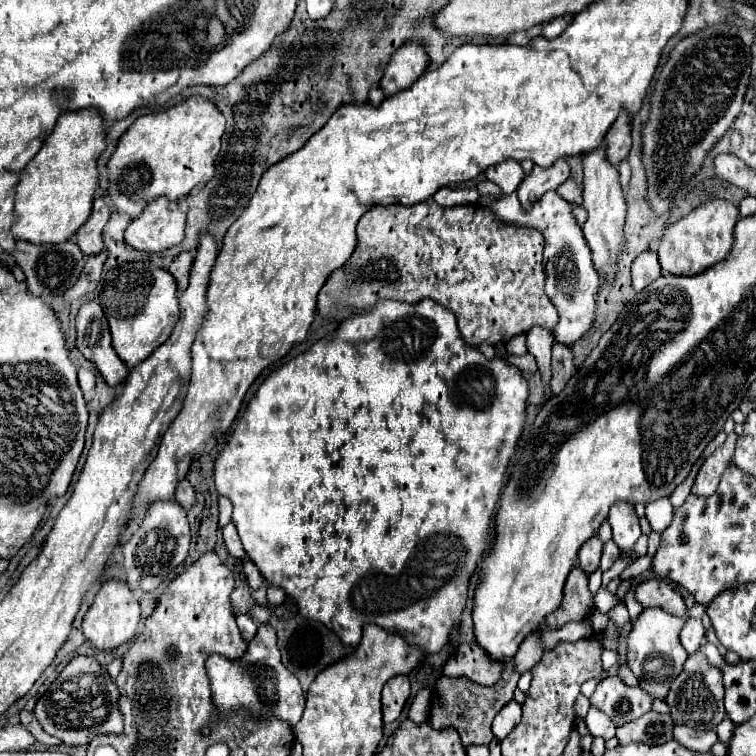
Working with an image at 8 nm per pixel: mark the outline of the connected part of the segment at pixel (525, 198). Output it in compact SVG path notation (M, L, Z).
M557 160L551 168L539 168L523 178L523 182L517 188L519 202L525 210L529 210L547 190L555 190L559 184L563 184L569 178L569 164L567 160Z

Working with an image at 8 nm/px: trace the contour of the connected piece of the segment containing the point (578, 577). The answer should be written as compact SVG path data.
M575 566L565 582L565 596L561 606L547 616L547 624L561 628L571 620L585 620L593 612L593 596L587 586L587 574Z

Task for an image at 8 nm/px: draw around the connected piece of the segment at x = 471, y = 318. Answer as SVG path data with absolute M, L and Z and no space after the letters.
M427 198L415 206L375 206L361 216L357 224L357 238L359 244L349 262L343 268L331 272L319 292L317 310L323 320L343 322L357 312L367 312L375 302L385 298L409 304L431 298L445 304L445 308L457 316L461 336L469 346L481 346L485 342L497 346L509 342L517 334L531 330L533 326L553 330L557 324L559 316L555 306L547 300L543 290L543 234L535 228L505 224L481 204L443 208L435 204L433 198Z

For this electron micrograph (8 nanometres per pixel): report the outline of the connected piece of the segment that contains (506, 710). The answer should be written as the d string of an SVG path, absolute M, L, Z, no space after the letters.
M511 700L507 706L501 708L501 712L493 720L493 734L497 740L503 740L521 720L521 706Z

